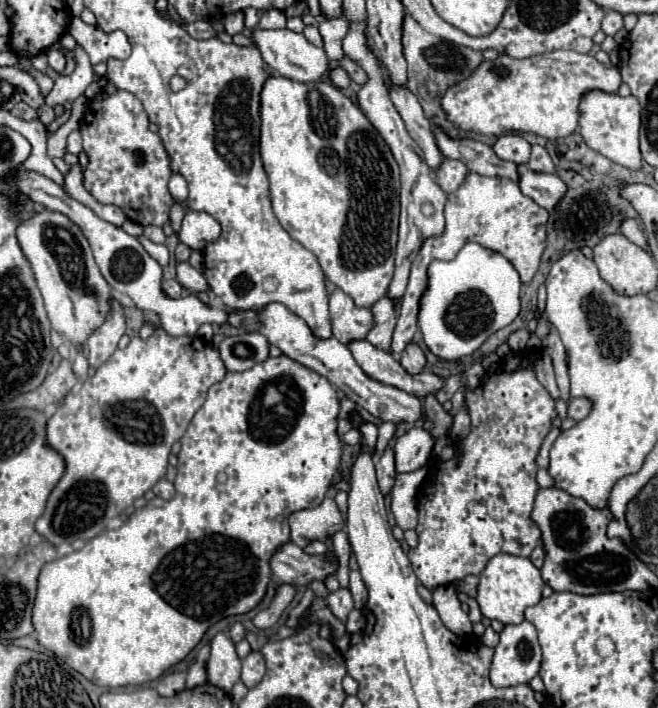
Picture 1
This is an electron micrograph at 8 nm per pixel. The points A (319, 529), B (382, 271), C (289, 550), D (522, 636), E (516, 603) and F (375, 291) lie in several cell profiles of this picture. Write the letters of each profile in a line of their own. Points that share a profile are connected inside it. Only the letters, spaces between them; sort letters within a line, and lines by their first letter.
A
B F
C
D
E

